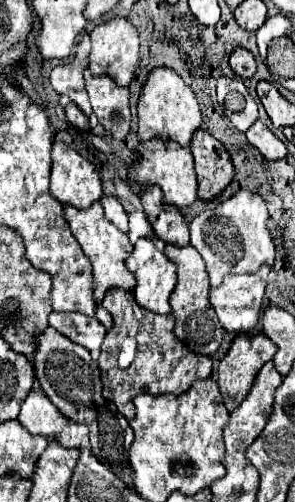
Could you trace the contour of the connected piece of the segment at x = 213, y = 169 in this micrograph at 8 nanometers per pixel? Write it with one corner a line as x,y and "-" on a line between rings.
198,129
190,141
190,151
194,155
194,167
198,175
198,197
216,197
234,177
234,167
230,155
218,139
208,131

